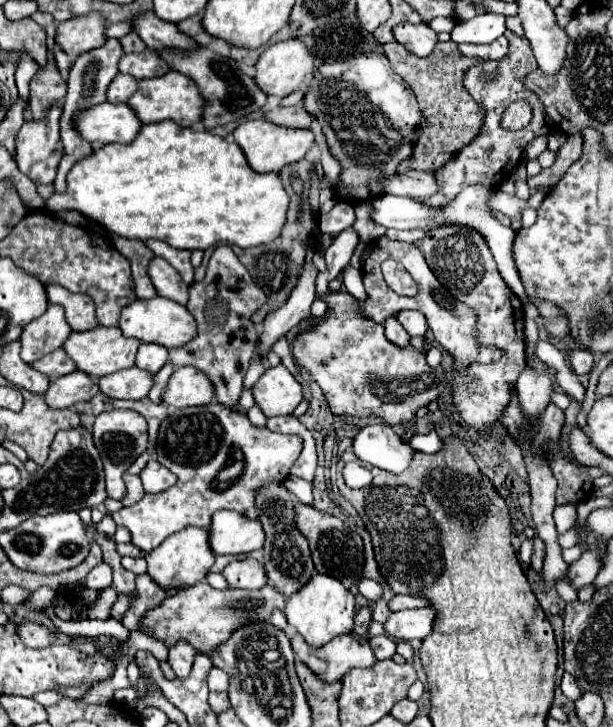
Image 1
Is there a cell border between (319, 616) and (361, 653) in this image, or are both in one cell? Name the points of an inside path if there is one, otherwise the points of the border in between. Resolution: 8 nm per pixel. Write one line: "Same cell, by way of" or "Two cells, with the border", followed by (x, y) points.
Two cells, with the border (296, 633), (299, 633), (305, 639), (305, 642), (307, 642), (309, 646), (319, 649), (322, 648), (325, 644), (328, 644), (333, 638), (354, 631)

